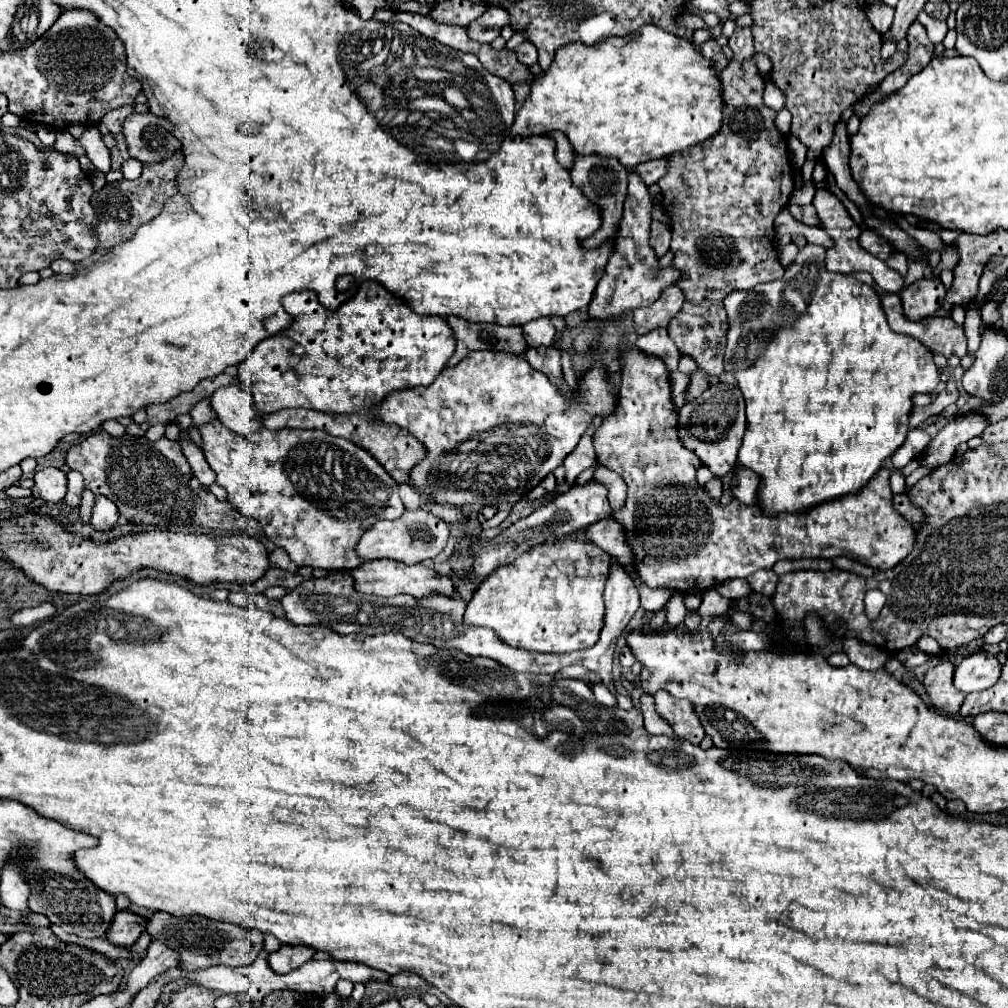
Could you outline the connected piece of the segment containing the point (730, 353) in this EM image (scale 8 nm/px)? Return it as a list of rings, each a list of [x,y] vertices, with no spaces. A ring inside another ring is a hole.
[[[806,243],[798,251],[798,257],[794,259],[794,263],[784,269],[782,279],[772,281],[772,283],[762,283],[752,291],[732,291],[724,299],[724,309],[726,309],[726,315],[728,315],[724,369],[728,373],[730,371],[734,373],[736,381],[740,385],[740,391],[744,395],[744,401],[746,401],[746,417],[748,417],[748,427],[746,427],[744,441],[742,441],[742,447],[740,447],[740,453],[738,453],[738,463],[742,467],[750,467],[750,469],[754,469],[756,473],[762,475],[762,489],[758,491],[758,503],[762,503],[762,509],[766,509],[766,513],[806,511],[806,509],[810,509],[818,503],[830,501],[834,497],[842,497],[842,495],[848,495],[852,491],[856,493],[862,485],[866,485],[870,481],[870,477],[874,473],[878,473],[882,461],[886,457],[890,457],[904,443],[906,433],[908,433],[908,415],[910,415],[910,409],[912,409],[912,395],[914,393],[930,393],[940,383],[940,371],[934,365],[932,351],[926,345],[922,345],[918,339],[894,333],[890,329],[890,325],[886,321],[886,313],[884,313],[882,303],[880,303],[878,291],[872,285],[866,285],[852,275],[830,273],[826,269],[824,257],[826,257],[826,247]],[[788,287],[790,287],[790,291],[794,291],[794,299],[804,299],[806,313],[802,313],[798,317],[790,317],[794,321],[788,323],[788,325],[772,327],[772,323],[780,317],[780,311],[784,309],[784,303],[786,303],[784,301],[784,291]]]

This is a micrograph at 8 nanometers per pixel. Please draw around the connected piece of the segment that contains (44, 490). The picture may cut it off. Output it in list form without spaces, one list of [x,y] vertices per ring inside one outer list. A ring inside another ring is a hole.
[[[44,467],[34,475],[34,497],[42,497],[44,501],[58,503],[66,495],[66,473],[56,467]]]

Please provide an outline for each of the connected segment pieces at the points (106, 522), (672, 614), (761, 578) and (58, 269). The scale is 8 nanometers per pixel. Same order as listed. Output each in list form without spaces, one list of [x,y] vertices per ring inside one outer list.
[[[96,497],[94,507],[92,507],[92,519],[90,519],[90,523],[92,523],[96,529],[108,531],[110,527],[116,525],[118,517],[120,517],[120,513],[118,513],[116,505],[114,505],[110,499],[106,499],[106,497]]]
[[[672,593],[672,597],[668,599],[664,611],[666,611],[666,625],[668,627],[680,627],[688,617],[688,609],[684,605],[684,595],[680,595],[680,593],[674,595]]]
[[[760,569],[748,577],[752,591],[762,593],[766,597],[772,597],[772,593],[776,589],[776,581],[778,581],[778,575],[772,569]]]
[[[56,259],[56,261],[50,265],[50,269],[52,269],[54,273],[74,273],[74,271],[78,271],[78,267],[80,267],[80,265],[70,263],[70,261],[66,261],[66,259]]]

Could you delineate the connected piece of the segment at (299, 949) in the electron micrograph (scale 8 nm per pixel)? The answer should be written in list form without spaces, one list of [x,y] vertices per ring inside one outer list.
[[[282,945],[276,953],[270,953],[268,963],[274,973],[286,975],[290,969],[296,969],[298,965],[304,965],[306,961],[310,961],[314,953],[316,949],[308,945]]]

